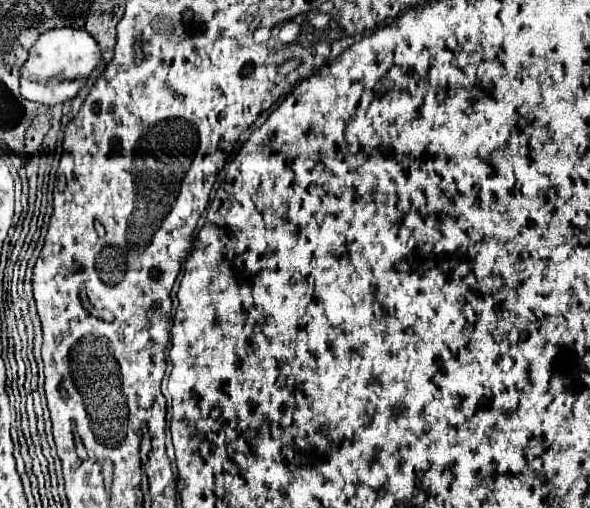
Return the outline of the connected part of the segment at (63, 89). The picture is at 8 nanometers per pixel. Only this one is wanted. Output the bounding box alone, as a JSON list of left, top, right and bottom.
[20,27,102,105]

